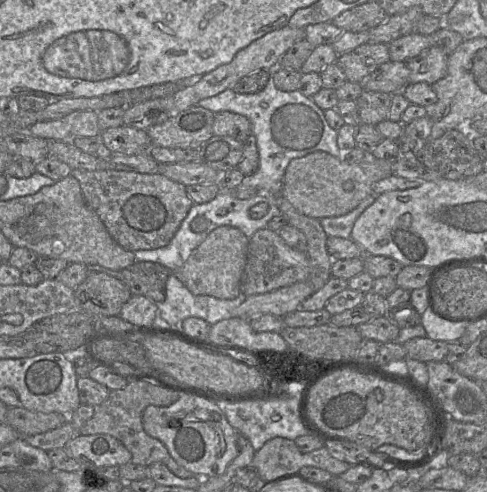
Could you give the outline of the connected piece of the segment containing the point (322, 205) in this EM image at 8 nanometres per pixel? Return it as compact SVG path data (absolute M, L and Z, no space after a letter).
M313 152L293 159L285 170L281 194L301 214L321 219L342 216L374 194L374 184L392 175L393 159L368 155L361 163L348 163L326 152Z

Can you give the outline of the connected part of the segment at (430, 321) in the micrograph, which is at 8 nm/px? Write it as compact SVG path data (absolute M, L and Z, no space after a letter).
M429 306L421 314L421 325L426 331L426 336L430 339L452 343L460 339L469 323L461 320L447 320L436 314Z

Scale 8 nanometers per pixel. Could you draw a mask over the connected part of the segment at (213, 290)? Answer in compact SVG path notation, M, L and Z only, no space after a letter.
M220 226L209 233L178 269L171 271L194 295L207 295L217 299L234 299L240 295L240 280L245 267L249 238L241 230Z

